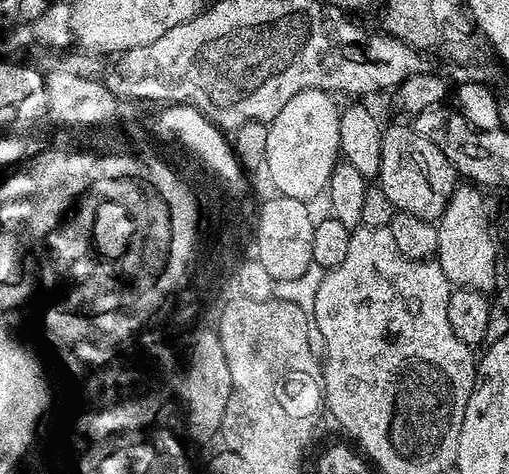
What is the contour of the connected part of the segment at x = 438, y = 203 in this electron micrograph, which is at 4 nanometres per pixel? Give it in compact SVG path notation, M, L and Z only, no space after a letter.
M409 123L394 124L382 133L380 146L380 170L377 183L388 194L395 210L407 212L417 218L436 222L448 206L455 188L460 183L458 171L444 158L444 150L439 150L436 142L424 138Z

